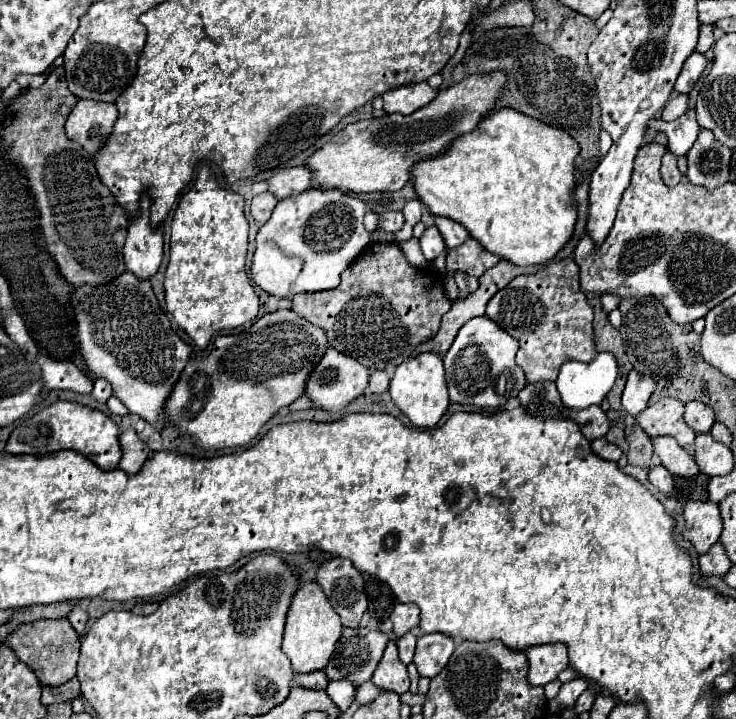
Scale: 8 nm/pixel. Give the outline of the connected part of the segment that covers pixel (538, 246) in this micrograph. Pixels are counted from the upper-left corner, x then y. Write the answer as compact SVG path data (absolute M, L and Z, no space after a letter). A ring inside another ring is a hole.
M504 107L476 125L480 133L458 135L442 153L410 169L418 199L436 217L458 221L470 237L514 265L550 261L572 237L576 205L570 199L576 141L562 129Z

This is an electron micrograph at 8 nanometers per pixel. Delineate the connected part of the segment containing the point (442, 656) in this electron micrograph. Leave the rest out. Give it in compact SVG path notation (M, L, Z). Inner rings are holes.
M440 633L418 637L418 645L414 653L414 663L418 667L418 673L430 679L438 675L442 667L446 667L450 655L454 653L454 647L456 647L454 639Z

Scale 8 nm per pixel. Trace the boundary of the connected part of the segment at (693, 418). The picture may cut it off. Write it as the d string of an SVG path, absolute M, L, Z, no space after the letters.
M700 401L686 403L684 419L696 433L708 433L710 427L714 425L714 421L716 421L712 407L708 407L708 405L700 403Z

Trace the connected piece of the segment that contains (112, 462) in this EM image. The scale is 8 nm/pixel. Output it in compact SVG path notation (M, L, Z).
M58 401L50 407L38 411L24 423L20 423L6 441L4 451L14 455L46 455L60 449L72 449L76 453L86 455L100 469L110 471L120 461L120 445L118 445L118 427L116 423L102 411L84 407L80 403Z

